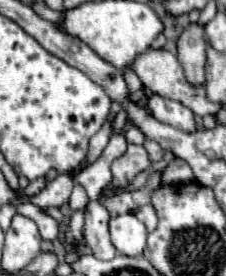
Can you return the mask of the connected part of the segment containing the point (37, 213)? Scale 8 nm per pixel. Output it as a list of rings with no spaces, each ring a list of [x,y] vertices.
[[[23,202],[17,206],[17,212],[35,220],[35,224],[39,226],[39,234],[43,240],[53,240],[59,235],[59,224],[57,220],[51,218],[43,208],[35,206],[33,202]]]

